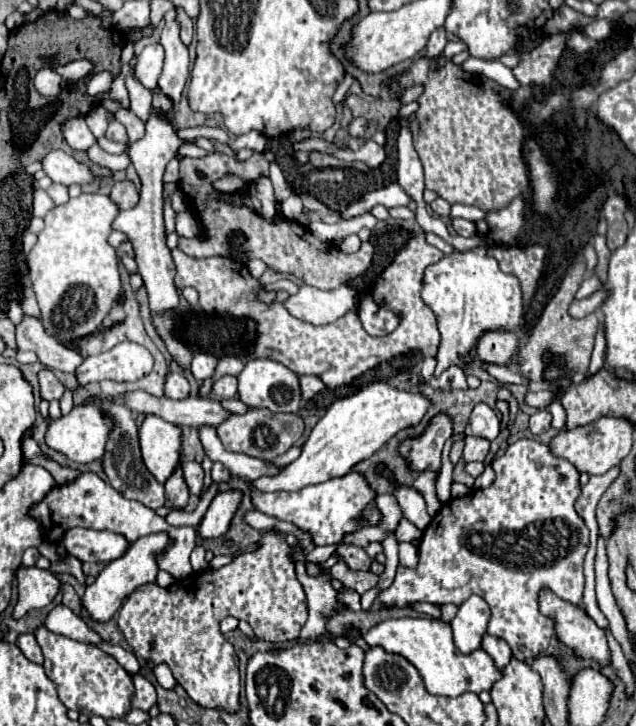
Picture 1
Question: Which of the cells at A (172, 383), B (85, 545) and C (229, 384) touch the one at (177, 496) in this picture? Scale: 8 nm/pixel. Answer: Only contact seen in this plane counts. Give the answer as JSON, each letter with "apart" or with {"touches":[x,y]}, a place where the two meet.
{"A":"apart","B":"apart","C":"apart"}

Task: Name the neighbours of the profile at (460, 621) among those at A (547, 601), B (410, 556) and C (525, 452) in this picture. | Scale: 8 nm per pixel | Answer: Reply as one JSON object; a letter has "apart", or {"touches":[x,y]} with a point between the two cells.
{"A":"apart","B":"apart","C":{"touches":[486,604]}}

